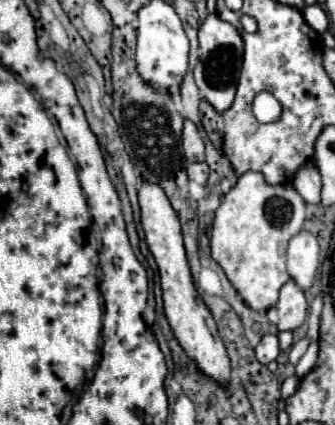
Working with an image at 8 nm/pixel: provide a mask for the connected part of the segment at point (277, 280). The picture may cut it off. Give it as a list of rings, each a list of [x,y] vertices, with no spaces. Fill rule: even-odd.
[[[248,171],[238,177],[238,183],[222,197],[222,205],[216,209],[216,217],[212,223],[212,235],[210,235],[210,247],[212,257],[218,261],[218,265],[224,269],[226,277],[234,285],[234,289],[242,295],[248,307],[254,311],[268,311],[278,301],[280,287],[290,279],[286,271],[286,247],[292,235],[296,235],[306,219],[306,201],[298,195],[298,191],[292,187],[292,183],[282,185],[270,185],[266,183],[262,173]]]

